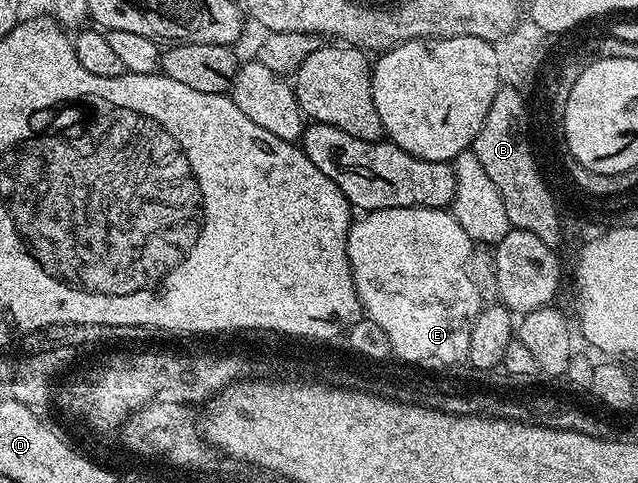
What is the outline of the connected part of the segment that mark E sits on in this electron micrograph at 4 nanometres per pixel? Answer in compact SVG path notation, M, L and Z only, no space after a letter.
M388 208L387 210L366 212L360 218L362 220L354 219L350 223L347 234L347 256L364 315L373 320L375 326L381 327L383 334L387 334L390 353L394 357L398 356L405 364L418 364L421 368L449 368L452 364L461 363L464 365L469 358L471 330L475 326L475 318L479 318L483 307L479 298L479 290L475 290L475 282L471 282L469 273L469 258L475 251L475 244L470 240L467 230L463 230L463 226L459 226L452 211L443 208Z

